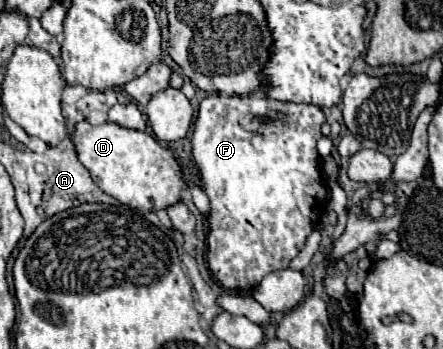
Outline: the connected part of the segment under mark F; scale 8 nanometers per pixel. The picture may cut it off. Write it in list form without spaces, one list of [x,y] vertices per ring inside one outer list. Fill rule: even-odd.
[[[210,95],[202,99],[192,131],[192,157],[202,177],[202,189],[210,199],[206,261],[210,273],[224,289],[254,289],[268,273],[286,269],[304,247],[306,237],[320,219],[326,195],[316,151],[324,123],[326,115],[322,109],[306,103],[280,103],[256,95]]]

